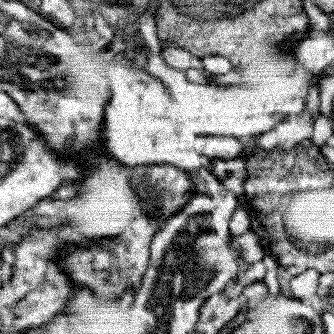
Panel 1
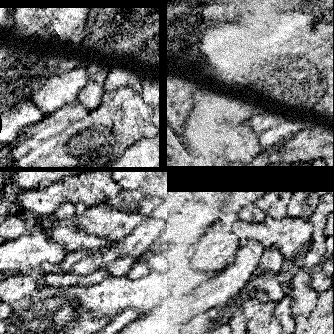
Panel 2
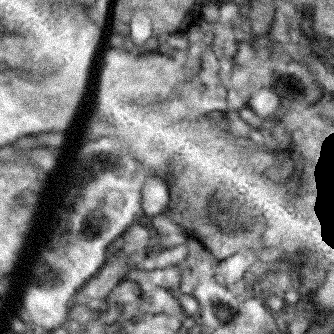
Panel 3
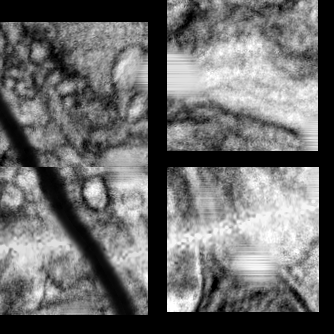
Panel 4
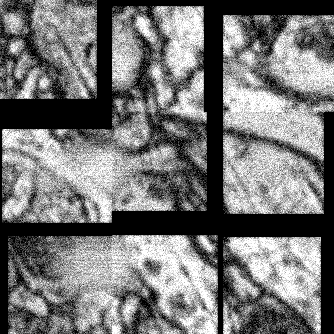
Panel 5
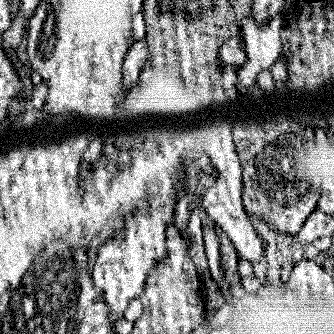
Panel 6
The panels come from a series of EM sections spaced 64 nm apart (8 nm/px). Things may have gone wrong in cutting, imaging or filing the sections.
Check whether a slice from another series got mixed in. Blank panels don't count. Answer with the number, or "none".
2

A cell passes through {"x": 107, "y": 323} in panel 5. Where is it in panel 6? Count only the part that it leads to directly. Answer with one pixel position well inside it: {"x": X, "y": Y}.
{"x": 230, "y": 261}

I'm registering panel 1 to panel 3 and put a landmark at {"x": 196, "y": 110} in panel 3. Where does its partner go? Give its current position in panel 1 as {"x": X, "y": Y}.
{"x": 286, "y": 140}

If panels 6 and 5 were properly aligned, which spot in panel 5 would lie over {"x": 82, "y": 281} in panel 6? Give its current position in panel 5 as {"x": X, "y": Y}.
{"x": 241, "y": 325}

